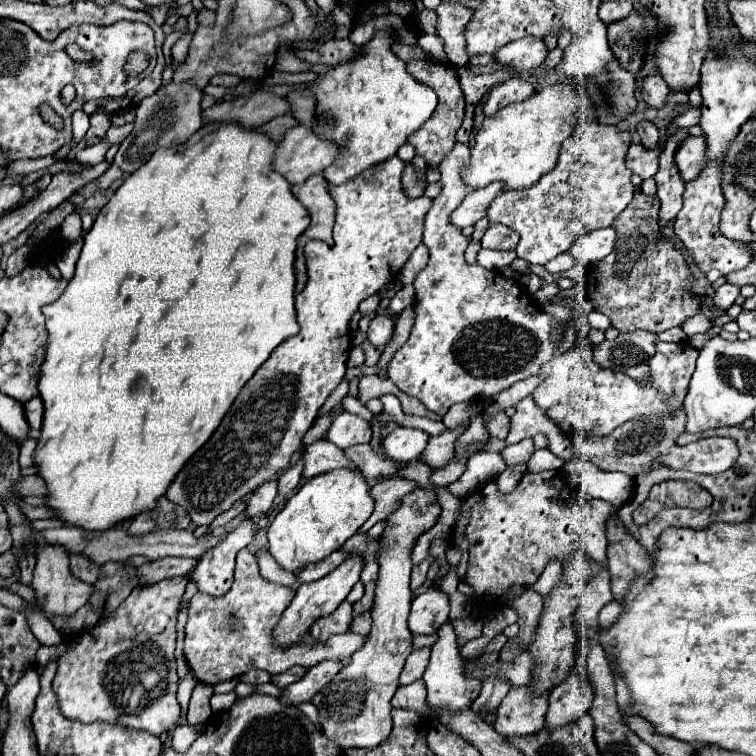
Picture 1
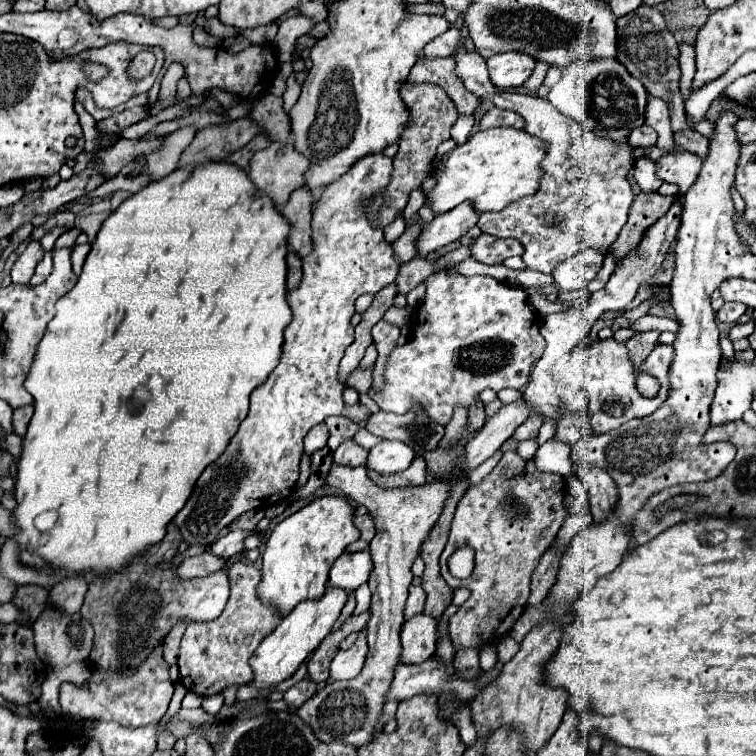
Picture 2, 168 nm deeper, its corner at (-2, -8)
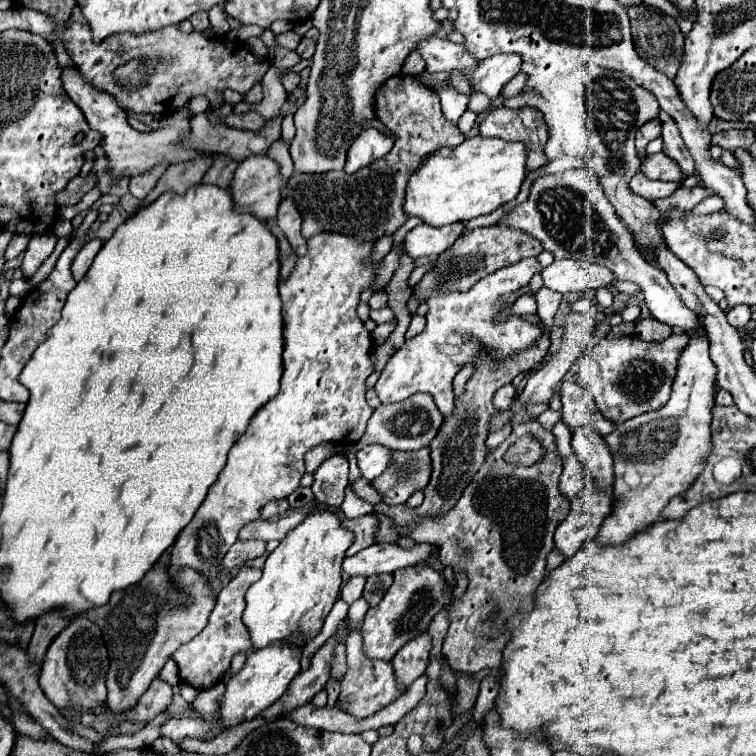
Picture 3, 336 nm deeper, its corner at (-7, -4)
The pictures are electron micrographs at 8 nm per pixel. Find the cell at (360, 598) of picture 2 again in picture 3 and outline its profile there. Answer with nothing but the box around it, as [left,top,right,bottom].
[340,628,404,718]

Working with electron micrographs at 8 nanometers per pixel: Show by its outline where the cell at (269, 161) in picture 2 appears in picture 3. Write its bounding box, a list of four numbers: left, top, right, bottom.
[230,154,282,220]

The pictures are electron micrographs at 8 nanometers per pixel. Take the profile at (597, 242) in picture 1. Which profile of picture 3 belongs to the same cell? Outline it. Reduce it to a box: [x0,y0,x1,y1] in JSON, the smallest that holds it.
[542,260,640,294]

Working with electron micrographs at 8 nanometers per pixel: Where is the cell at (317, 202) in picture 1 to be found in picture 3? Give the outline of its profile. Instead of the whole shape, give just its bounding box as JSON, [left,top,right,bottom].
[278,198,308,256]

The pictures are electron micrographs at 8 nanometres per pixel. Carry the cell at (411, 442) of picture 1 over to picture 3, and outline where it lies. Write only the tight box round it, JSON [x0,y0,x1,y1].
[358,444,394,480]

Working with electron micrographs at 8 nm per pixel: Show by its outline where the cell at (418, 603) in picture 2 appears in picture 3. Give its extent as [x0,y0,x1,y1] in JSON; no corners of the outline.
[362,566,450,660]

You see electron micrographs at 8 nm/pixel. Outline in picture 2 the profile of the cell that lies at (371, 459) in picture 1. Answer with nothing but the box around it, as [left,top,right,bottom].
[369,456,427,488]

